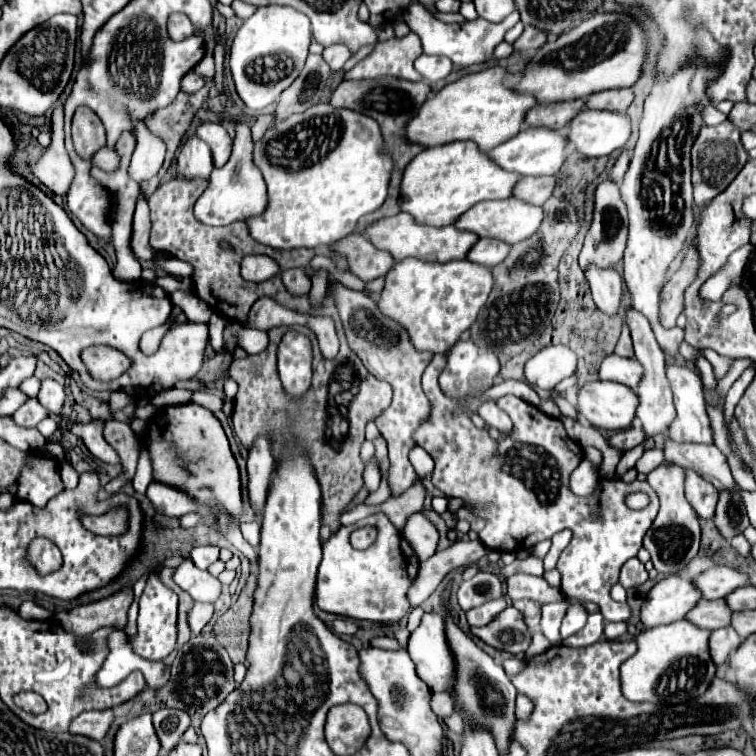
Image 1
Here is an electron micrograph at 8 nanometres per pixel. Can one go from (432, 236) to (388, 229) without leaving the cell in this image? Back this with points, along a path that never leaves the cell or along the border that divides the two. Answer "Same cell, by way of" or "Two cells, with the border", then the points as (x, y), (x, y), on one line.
Same cell, by way of (412, 232)

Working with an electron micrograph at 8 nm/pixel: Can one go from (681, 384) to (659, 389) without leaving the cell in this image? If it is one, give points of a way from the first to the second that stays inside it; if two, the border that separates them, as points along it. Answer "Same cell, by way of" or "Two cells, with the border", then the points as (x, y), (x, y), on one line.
Two cells, with the border (666, 435), (669, 431), (670, 425), (674, 422), (674, 419), (677, 415), (677, 411), (673, 402), (673, 393), (666, 375), (666, 367), (669, 362)

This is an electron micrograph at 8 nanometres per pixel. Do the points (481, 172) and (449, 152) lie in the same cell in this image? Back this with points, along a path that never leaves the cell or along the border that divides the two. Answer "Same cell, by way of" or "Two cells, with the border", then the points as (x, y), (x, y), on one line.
Same cell, by way of (468, 160)

